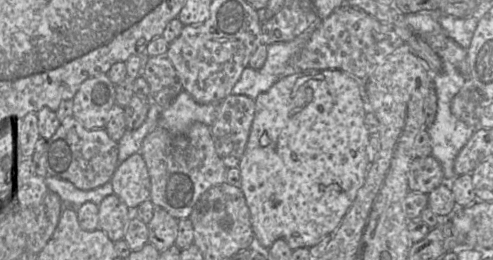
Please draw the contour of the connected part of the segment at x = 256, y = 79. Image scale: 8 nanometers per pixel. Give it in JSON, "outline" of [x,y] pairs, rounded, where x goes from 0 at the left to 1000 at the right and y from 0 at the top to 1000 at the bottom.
{"outline":[[[633,92],[598,150],[542,173],[542,223],[527,265],[501,258],[471,342],[473,365],[497,365],[519,381],[548,342],[588,269],[588,227],[625,158],[645,92]]]}

